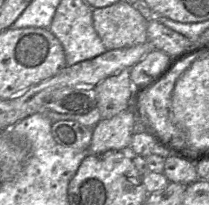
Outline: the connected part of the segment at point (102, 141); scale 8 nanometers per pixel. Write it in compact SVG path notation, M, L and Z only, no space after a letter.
M127 110L110 119L102 119L93 128L89 153L102 154L110 150L121 150L129 153L133 134L133 118Z

